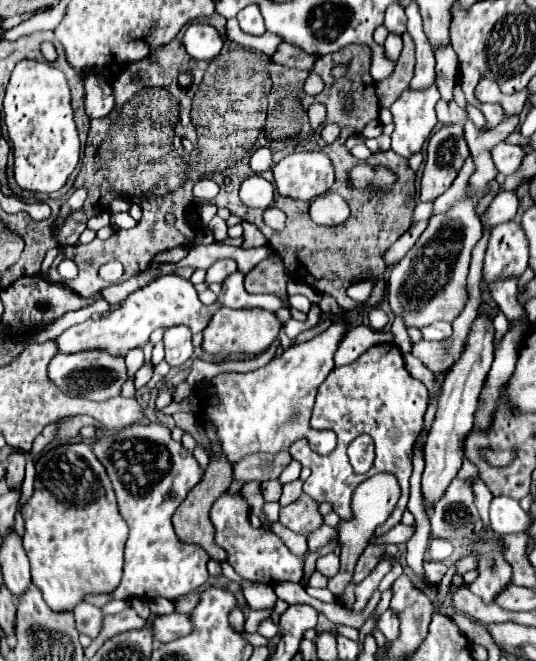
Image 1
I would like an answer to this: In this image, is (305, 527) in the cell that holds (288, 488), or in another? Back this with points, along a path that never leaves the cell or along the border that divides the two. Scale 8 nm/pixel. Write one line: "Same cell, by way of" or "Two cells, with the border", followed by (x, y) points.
Two cells, with the border (282, 506), (289, 506), (291, 503), (294, 503), (304, 492)

